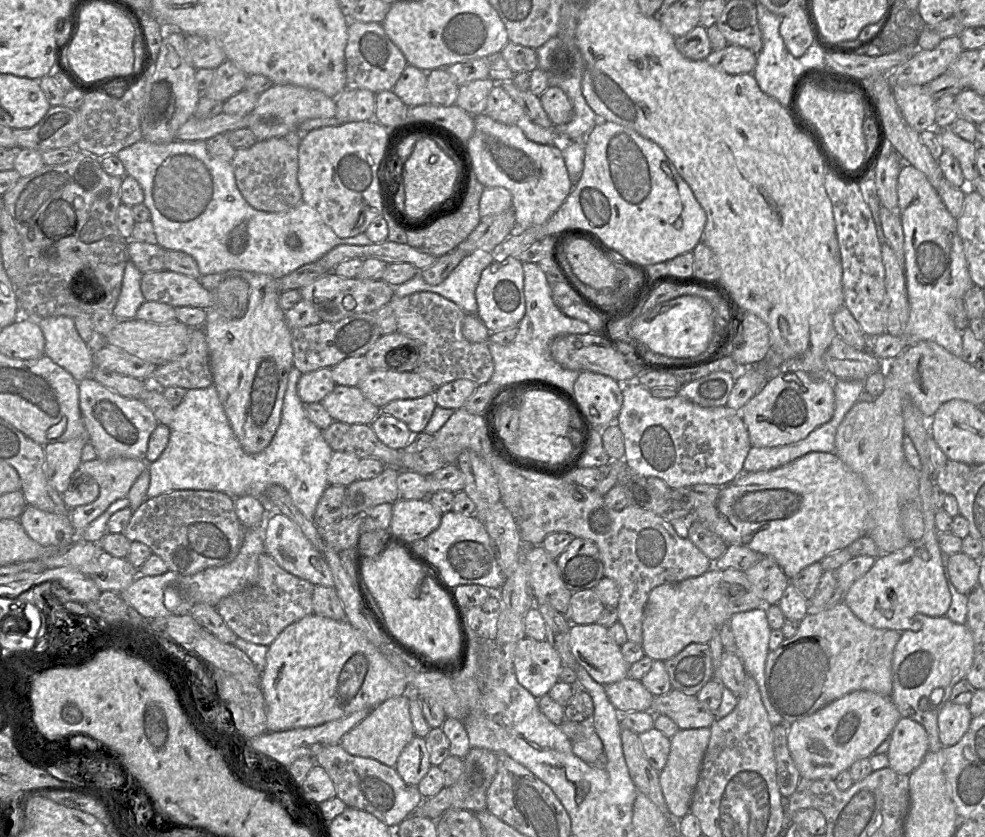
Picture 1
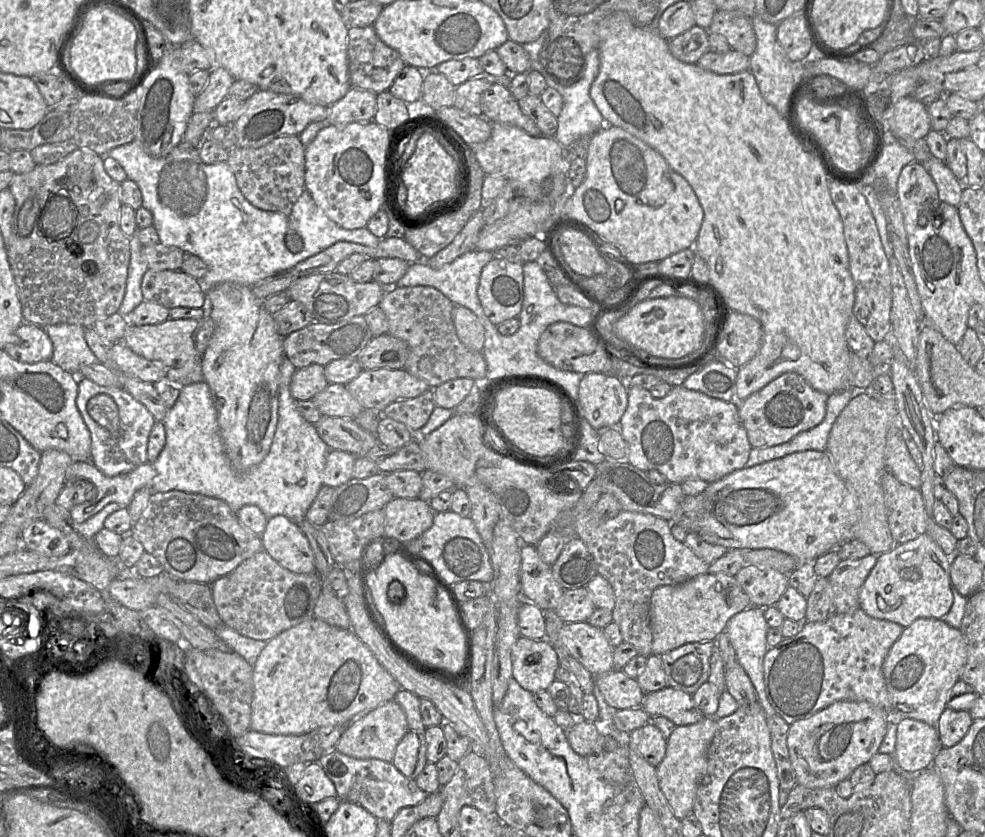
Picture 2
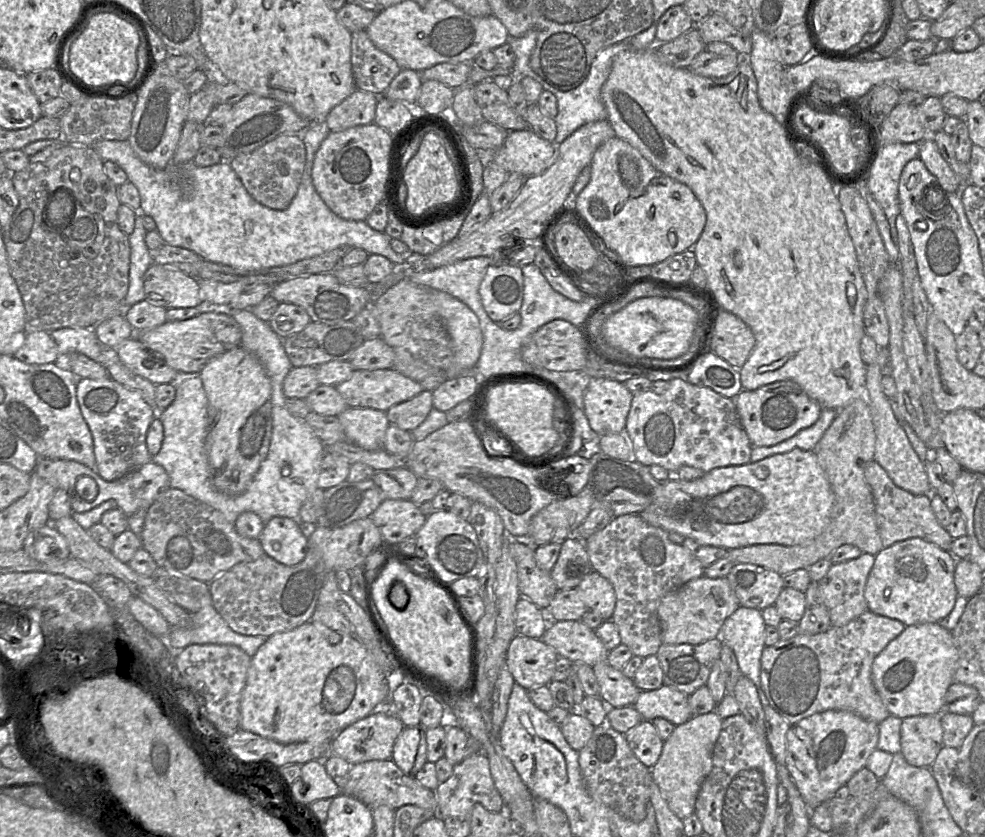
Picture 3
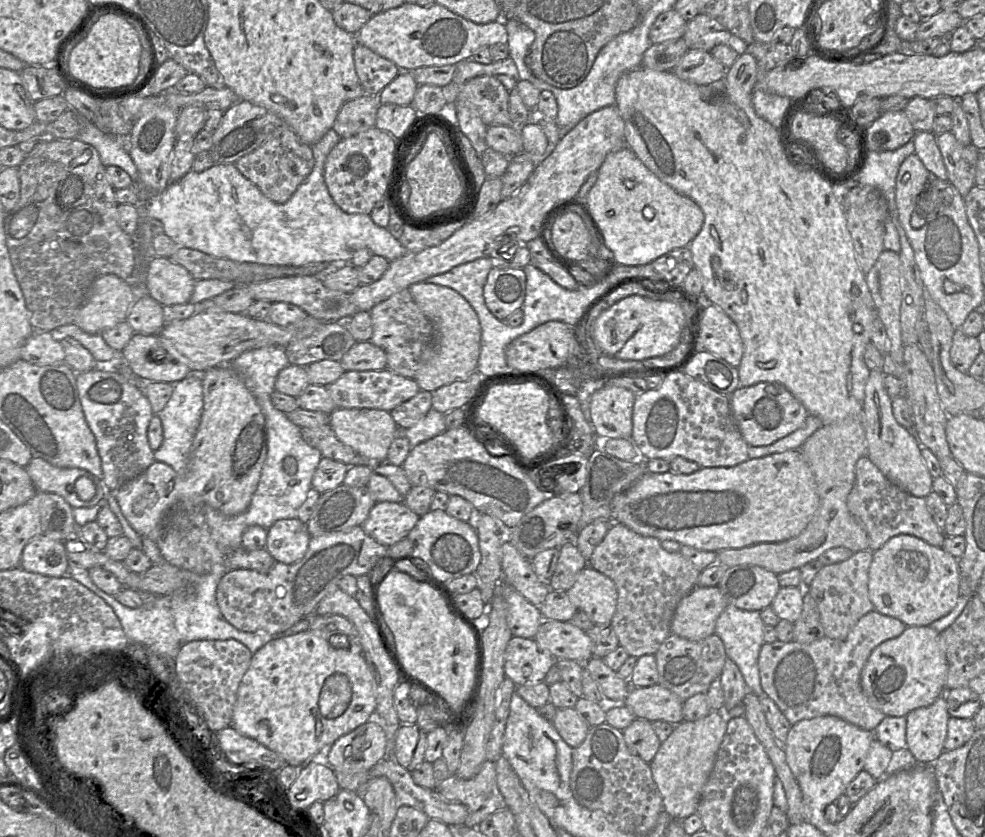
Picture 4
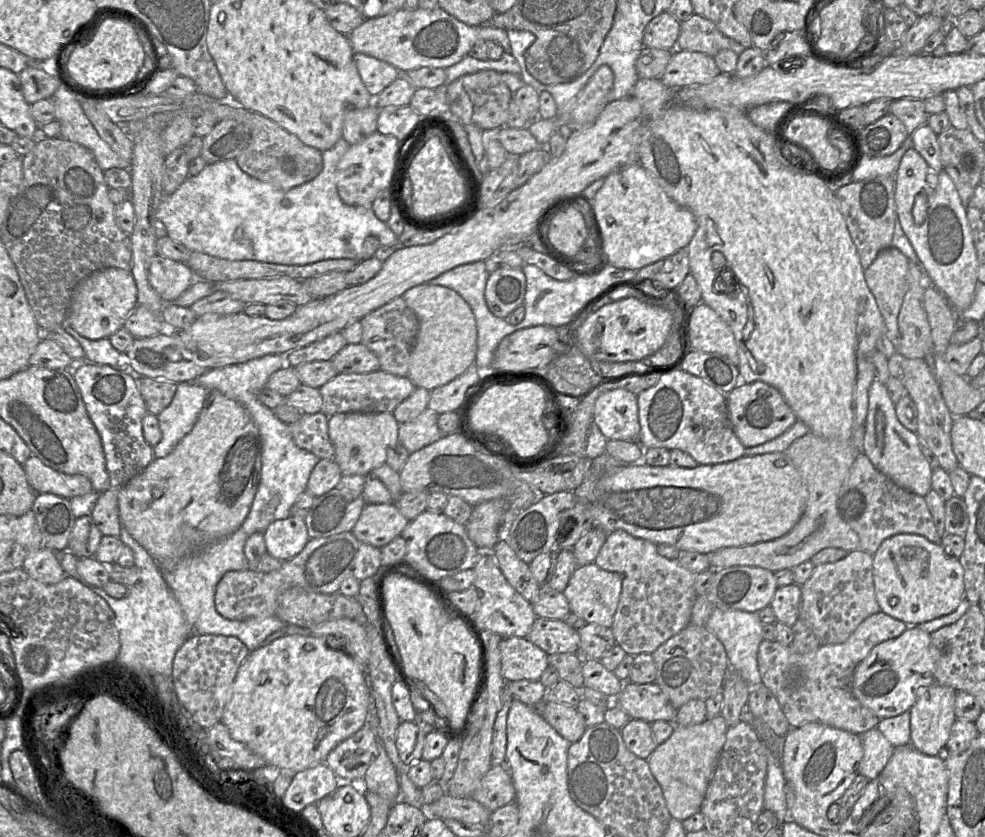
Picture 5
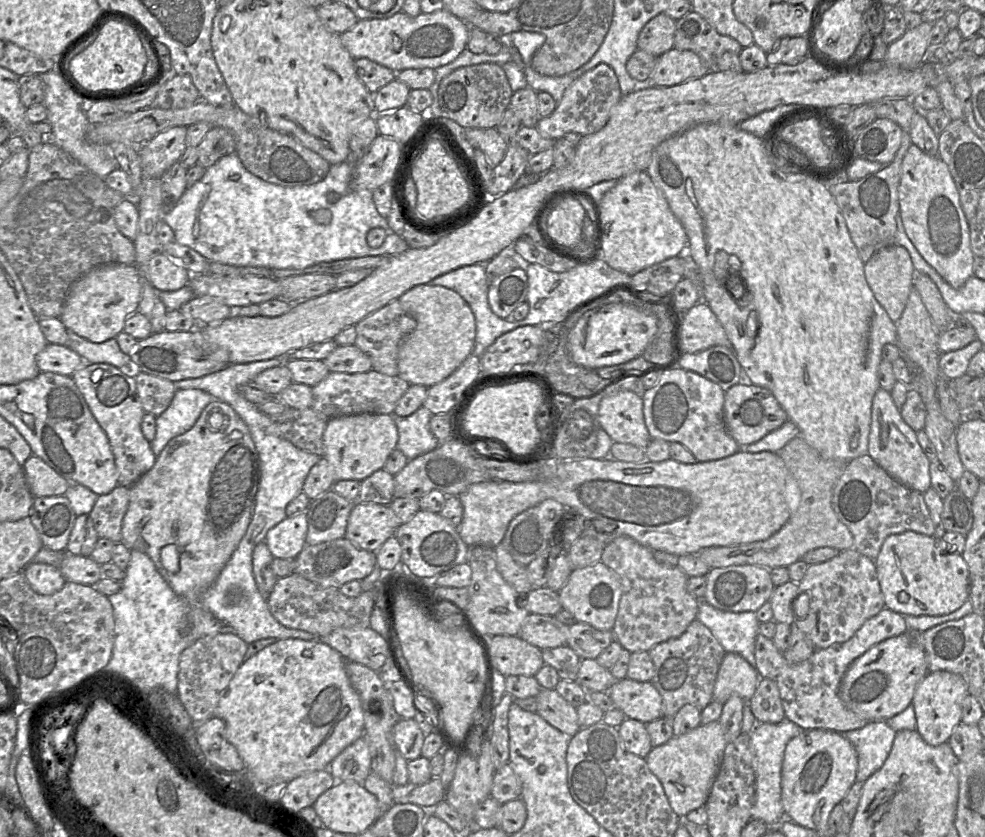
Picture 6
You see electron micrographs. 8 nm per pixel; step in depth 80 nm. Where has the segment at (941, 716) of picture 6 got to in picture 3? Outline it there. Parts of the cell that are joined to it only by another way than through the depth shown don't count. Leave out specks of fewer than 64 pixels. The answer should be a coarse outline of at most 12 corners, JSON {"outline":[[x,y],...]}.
{"outline":[[941,713],[906,717],[901,753],[930,767],[944,747]]}

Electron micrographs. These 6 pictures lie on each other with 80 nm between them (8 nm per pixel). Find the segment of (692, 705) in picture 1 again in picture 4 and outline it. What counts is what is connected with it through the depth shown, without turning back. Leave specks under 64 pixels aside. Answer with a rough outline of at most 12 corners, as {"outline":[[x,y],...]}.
{"outline":[[660,684],[632,687],[637,719],[684,721],[683,700]]}

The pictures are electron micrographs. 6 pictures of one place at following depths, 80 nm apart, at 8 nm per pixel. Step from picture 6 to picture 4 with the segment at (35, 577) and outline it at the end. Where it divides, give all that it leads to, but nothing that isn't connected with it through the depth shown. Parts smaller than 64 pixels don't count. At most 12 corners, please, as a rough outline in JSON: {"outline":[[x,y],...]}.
{"outline":[[45,534],[26,544],[22,569],[67,574],[64,542]]}

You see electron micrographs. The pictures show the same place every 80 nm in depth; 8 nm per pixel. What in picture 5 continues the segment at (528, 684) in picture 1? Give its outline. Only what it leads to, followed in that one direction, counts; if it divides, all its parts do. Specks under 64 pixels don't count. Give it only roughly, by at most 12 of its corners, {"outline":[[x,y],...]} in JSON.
{"outline":[[503,638],[506,682],[539,680],[548,655],[527,638]]}

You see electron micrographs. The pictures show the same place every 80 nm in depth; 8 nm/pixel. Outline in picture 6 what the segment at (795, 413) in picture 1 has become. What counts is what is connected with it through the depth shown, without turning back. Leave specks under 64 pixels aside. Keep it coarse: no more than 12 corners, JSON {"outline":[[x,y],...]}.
{"outline":[[736,384],[724,394],[729,434],[745,447],[788,420],[772,392]]}

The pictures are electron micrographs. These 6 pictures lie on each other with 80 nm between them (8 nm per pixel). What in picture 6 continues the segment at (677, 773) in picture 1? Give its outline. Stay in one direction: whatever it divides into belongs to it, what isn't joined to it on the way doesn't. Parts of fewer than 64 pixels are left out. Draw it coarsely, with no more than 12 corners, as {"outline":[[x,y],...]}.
{"outline":[[713,721],[645,758],[673,811],[705,805],[727,742]]}

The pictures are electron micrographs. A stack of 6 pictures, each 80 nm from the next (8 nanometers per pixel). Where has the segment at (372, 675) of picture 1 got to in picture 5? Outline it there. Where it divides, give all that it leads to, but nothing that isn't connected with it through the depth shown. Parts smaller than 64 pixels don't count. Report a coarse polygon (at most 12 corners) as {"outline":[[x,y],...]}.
{"outline":[[286,635],[242,662],[221,722],[300,772],[367,723],[366,665]]}

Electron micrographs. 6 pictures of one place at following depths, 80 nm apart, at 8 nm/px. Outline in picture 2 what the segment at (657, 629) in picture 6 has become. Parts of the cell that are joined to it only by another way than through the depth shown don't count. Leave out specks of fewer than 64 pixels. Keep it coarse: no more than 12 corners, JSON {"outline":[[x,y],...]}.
{"outline":[[621,511],[576,517],[598,574],[613,588],[613,622],[650,656],[653,590],[710,564],[669,521]]}

